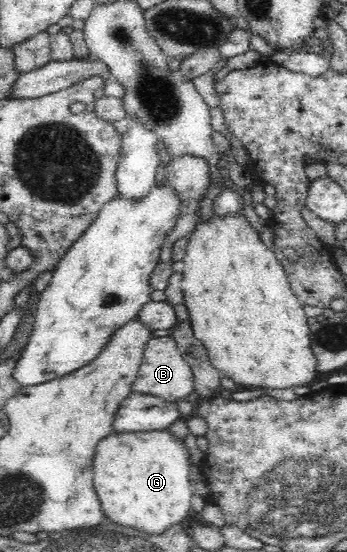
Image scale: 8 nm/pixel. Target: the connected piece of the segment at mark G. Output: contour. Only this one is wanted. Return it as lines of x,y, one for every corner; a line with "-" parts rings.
167,428
139,432
111,432
96,446
92,471
99,503
109,523
151,534
186,523
191,512
189,450

